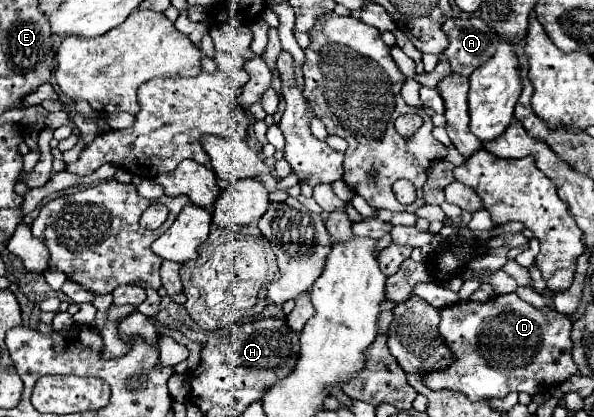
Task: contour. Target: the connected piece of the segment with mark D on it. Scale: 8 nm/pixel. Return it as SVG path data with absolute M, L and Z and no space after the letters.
M508 293L484 303L460 301L444 307L440 315L440 333L456 363L426 373L424 383L430 389L454 389L472 401L502 397L510 391L546 395L556 385L578 375L578 367L572 361L572 321L558 311L536 309L516 293Z

